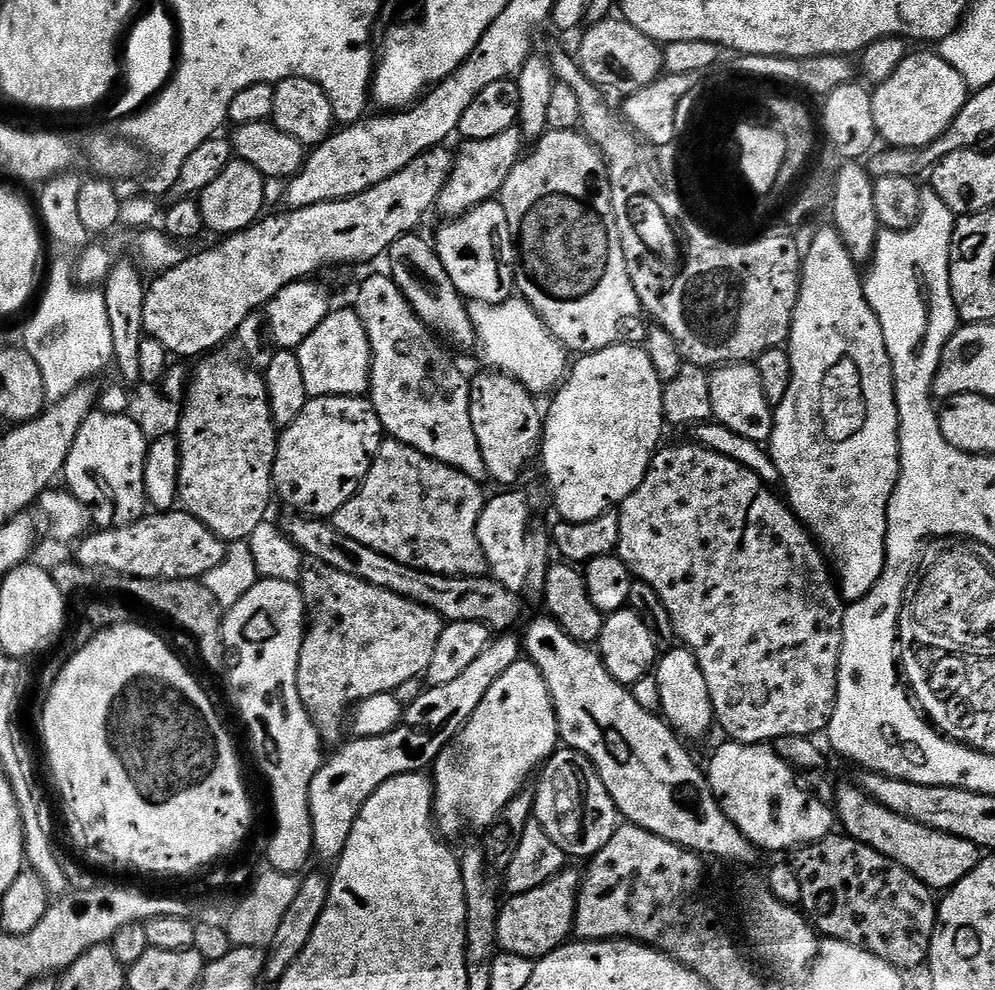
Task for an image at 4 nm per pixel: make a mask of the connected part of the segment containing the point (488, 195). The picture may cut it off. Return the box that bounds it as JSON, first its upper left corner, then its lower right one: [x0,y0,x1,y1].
[435,127,522,218]

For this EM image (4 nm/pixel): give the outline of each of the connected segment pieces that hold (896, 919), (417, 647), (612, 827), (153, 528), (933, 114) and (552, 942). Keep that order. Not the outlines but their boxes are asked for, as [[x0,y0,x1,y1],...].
[[794,834,938,970],[296,563,445,746],[534,746,618,857],[75,510,229,581],[872,51,970,148],[496,866,581,962]]

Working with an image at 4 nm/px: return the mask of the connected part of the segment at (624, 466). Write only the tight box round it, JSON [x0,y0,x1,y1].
[538,344,666,522]

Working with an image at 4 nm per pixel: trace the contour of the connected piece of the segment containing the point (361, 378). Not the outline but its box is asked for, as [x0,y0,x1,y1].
[298,307,371,397]

